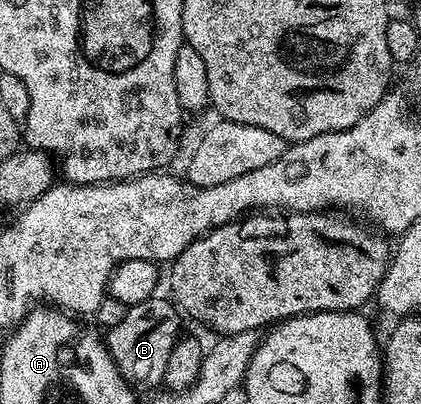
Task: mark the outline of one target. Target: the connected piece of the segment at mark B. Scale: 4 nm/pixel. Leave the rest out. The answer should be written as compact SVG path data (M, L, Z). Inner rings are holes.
M154 296L128 307L120 324L115 324L115 328L104 335L105 347L113 362L121 369L126 382L137 388L162 385L167 356L171 356L171 348L175 348L177 339L183 334L178 307L168 297L161 297Z

